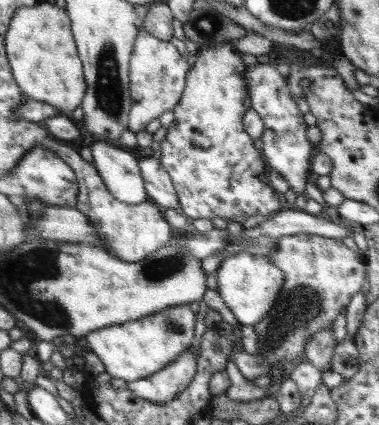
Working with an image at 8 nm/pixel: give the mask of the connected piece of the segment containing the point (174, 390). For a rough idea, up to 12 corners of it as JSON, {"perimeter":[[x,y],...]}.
{"perimeter":[[185,350],[159,372],[127,387],[141,399],[165,404],[195,375]]}

